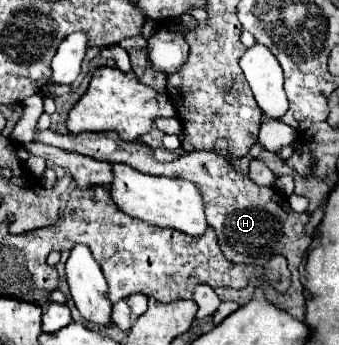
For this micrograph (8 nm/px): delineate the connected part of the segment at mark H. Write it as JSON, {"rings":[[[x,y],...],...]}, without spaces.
{"rings":[[[35,129],[33,141],[61,147],[65,151],[83,153],[83,155],[95,157],[99,161],[125,163],[125,165],[131,165],[133,169],[149,173],[149,175],[181,177],[181,179],[195,183],[205,197],[207,221],[217,233],[223,255],[229,261],[239,261],[239,263],[267,263],[273,255],[283,255],[289,261],[291,289],[287,293],[279,293],[275,289],[269,289],[267,297],[273,297],[273,303],[277,303],[285,311],[305,305],[303,283],[299,281],[299,265],[301,265],[303,255],[307,253],[307,249],[313,241],[313,237],[305,233],[305,225],[311,219],[309,213],[291,211],[287,197],[283,197],[283,193],[279,193],[275,187],[257,185],[255,181],[249,179],[249,175],[237,173],[227,157],[213,153],[213,151],[195,151],[195,153],[187,153],[185,157],[179,157],[171,163],[157,163],[153,159],[151,147],[147,147],[141,141],[123,141],[117,133],[79,133],[79,135],[67,133],[67,135],[59,135],[51,129],[47,129],[47,131]]]}

